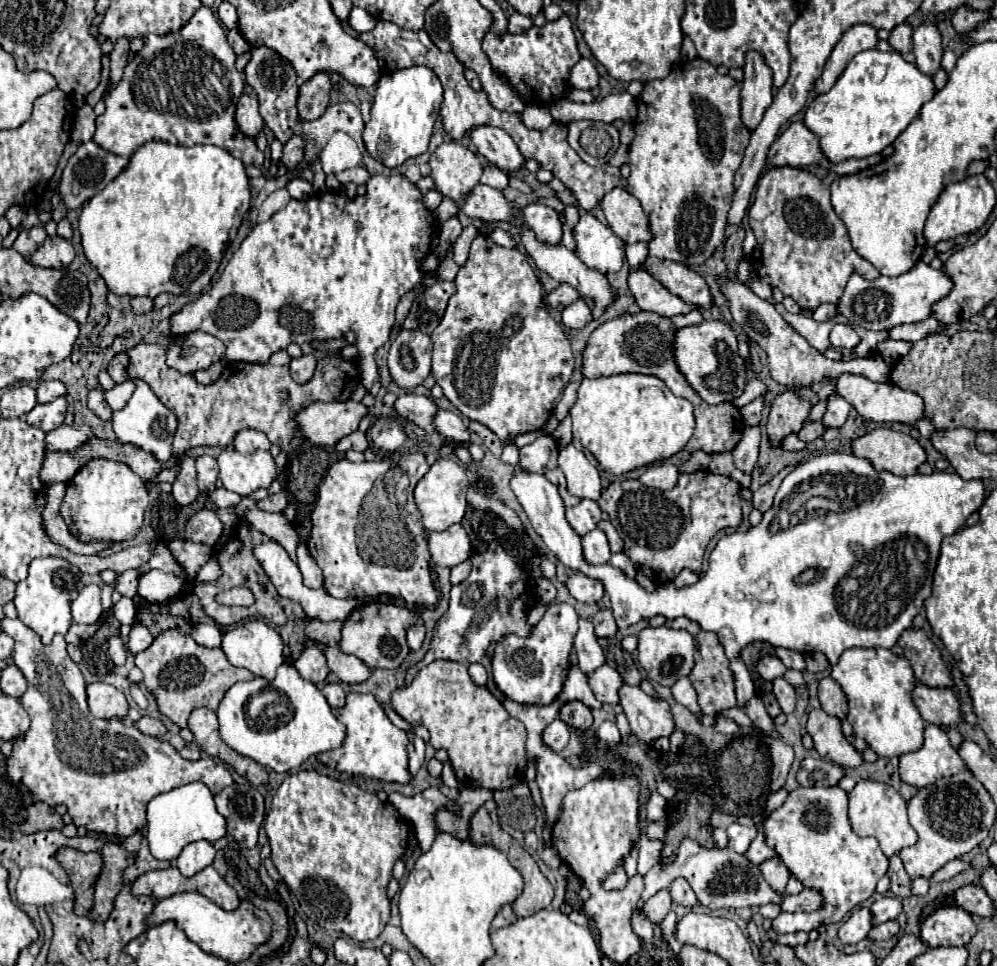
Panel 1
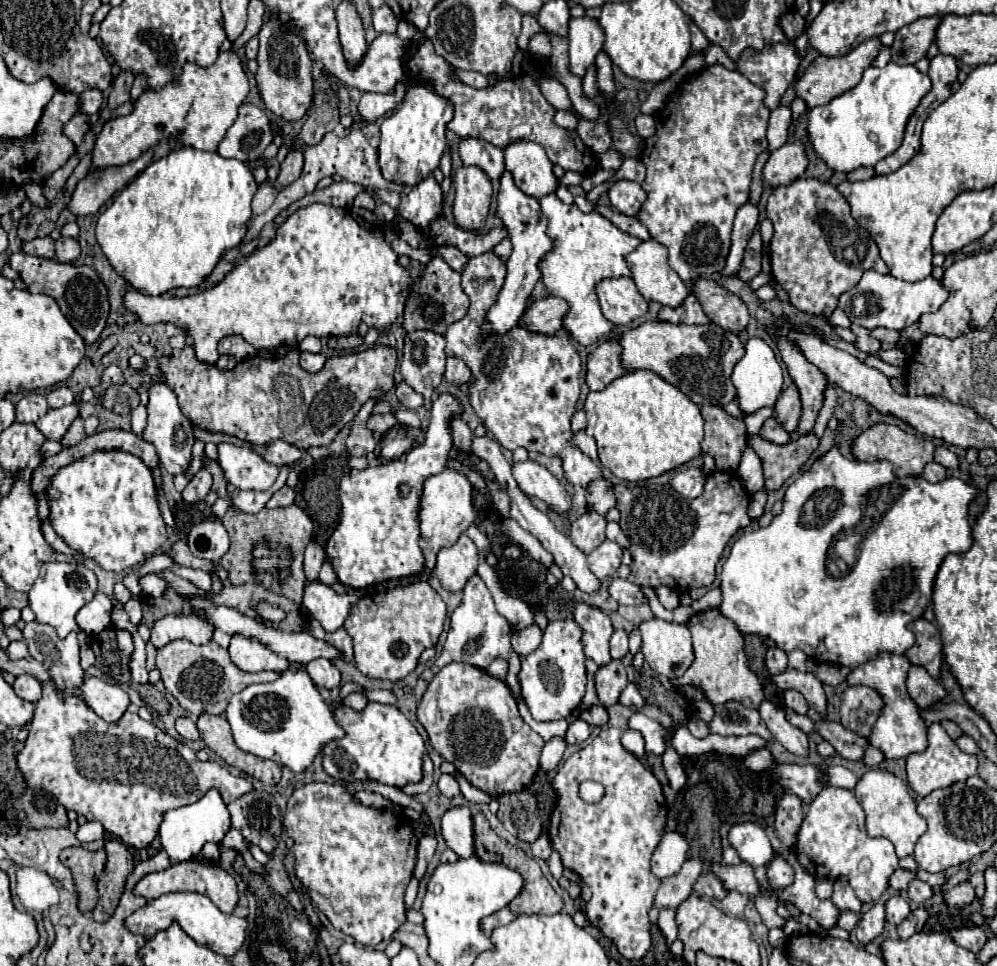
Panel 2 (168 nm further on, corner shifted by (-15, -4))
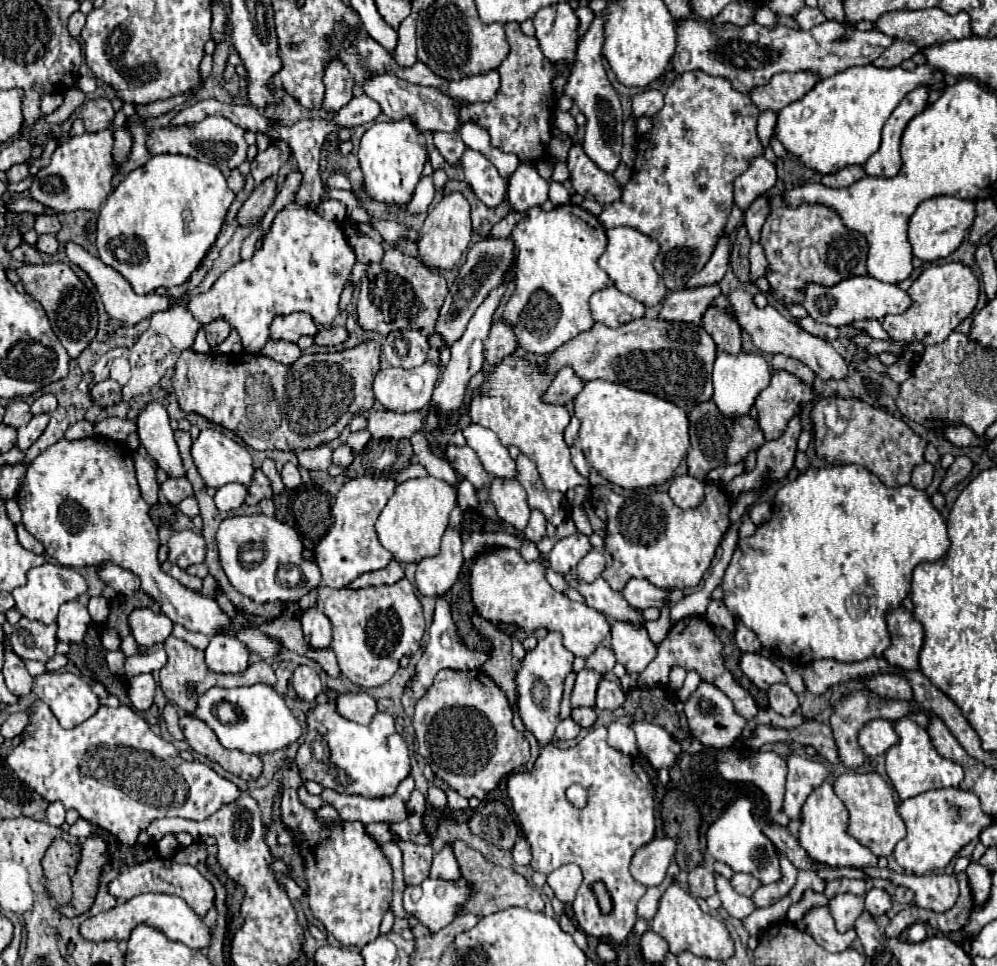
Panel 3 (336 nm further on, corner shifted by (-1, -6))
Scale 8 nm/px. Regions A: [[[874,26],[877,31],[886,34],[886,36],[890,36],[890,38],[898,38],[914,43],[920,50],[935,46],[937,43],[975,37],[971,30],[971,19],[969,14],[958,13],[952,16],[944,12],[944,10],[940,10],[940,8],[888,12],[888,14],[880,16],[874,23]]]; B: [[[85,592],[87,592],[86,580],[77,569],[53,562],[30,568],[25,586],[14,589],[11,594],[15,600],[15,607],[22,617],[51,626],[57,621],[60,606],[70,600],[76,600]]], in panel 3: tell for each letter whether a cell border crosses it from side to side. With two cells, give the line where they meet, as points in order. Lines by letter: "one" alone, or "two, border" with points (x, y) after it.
A: one
B: one

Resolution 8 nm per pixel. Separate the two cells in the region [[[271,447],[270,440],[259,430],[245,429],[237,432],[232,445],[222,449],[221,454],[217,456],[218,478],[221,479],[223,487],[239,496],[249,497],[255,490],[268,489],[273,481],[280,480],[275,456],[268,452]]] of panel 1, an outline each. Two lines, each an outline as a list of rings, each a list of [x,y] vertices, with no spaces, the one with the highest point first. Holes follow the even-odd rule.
[[[245,429],[237,432],[232,442],[232,447],[243,454],[250,454],[257,450],[269,451],[272,447],[267,436],[259,430]]]
[[[226,447],[217,456],[218,478],[226,490],[249,497],[255,490],[268,489],[273,481],[280,480],[274,457],[265,450],[243,454]]]

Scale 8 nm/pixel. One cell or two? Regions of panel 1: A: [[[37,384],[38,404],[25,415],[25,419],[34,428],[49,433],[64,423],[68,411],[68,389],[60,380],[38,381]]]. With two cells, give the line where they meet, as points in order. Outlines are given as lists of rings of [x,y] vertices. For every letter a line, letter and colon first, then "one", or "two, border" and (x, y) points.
A: two, border (66, 396), (60, 395), (50, 401), (38, 403)

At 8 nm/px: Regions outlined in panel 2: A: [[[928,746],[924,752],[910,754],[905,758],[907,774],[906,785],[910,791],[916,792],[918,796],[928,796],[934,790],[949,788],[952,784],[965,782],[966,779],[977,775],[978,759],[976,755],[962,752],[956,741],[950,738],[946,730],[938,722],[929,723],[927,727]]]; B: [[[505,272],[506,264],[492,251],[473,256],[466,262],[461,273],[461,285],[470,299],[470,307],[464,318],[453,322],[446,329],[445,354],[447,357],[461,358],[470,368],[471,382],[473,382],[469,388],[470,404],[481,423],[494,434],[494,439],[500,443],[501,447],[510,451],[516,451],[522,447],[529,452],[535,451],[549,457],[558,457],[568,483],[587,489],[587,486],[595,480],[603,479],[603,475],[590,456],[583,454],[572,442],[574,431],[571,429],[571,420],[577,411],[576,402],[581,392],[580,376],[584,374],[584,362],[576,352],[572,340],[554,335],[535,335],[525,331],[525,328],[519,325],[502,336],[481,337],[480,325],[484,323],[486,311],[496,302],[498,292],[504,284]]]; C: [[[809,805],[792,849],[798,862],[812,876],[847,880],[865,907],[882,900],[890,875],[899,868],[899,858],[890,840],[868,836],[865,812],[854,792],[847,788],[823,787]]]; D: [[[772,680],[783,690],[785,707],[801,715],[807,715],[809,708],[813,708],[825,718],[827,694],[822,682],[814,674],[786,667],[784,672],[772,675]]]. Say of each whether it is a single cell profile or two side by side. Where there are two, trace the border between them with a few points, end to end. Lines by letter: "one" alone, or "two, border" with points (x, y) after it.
A: one
B: one
C: one
D: two, border (783, 691), (788, 688), (795, 689), (804, 698), (809, 707)

